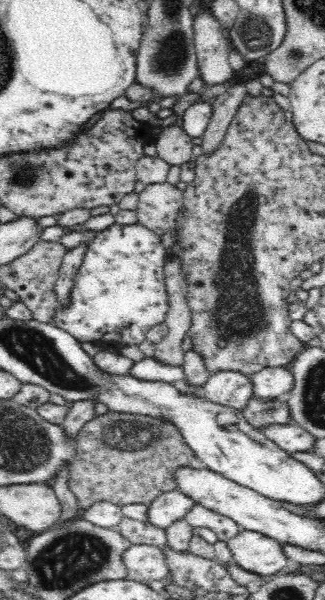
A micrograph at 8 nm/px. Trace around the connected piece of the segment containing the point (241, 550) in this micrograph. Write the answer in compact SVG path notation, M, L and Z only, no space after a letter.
M241 530L227 541L235 563L260 576L277 574L287 567L283 546L273 538L256 531Z

